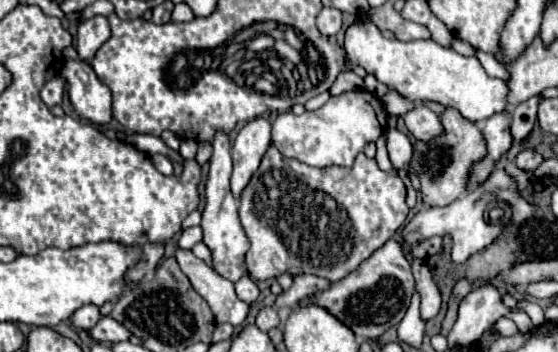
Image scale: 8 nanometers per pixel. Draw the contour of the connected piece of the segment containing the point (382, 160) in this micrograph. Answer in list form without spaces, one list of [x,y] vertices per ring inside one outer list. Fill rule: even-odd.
[[[381,134],[377,138],[377,164],[385,172],[393,172],[395,170],[391,160],[389,160],[389,154],[387,154],[387,138],[385,138],[385,134]]]

